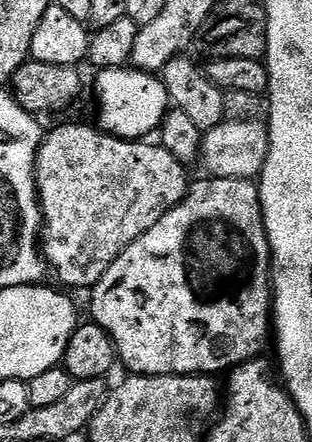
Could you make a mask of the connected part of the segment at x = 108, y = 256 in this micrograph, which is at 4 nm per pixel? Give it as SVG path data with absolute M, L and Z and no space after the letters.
M61 124L58 128L53 128L44 133L41 148L37 152L37 199L41 201L41 214L43 217L43 256L47 261L48 267L62 280L65 284L70 284L73 288L92 289L94 284L98 284L103 278L103 274L107 274L107 270L111 266L111 262L115 262L115 258L119 258L119 254L123 254L123 250L127 250L127 246L131 246L131 242L135 242L143 234L147 234L147 230L151 230L151 226L155 226L155 222L159 222L159 218L163 218L163 214L167 214L181 201L185 193L191 187L191 180L185 177L187 172L186 165L179 163L175 158L171 158L171 154L167 154L167 150L161 147L160 143L138 142L136 140L125 140L117 136L109 135L100 127L93 124Z

